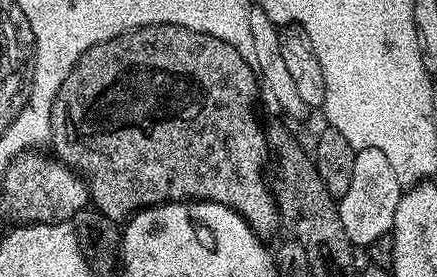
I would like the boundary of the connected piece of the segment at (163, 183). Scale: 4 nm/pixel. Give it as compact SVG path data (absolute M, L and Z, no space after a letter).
M154 24L144 28L135 28L131 32L121 34L117 38L109 38L89 50L69 70L65 82L61 82L61 90L57 90L57 98L51 107L50 147L54 155L63 163L74 168L87 182L87 191L92 205L101 214L116 222L126 221L143 208L151 208L155 204L169 204L185 200L212 200L218 204L229 206L260 238L268 238L275 231L280 231L281 221L275 205L275 195L269 187L265 169L269 164L269 141L264 128L255 117L255 99L261 92L261 84L257 72L249 63L247 56L237 54L233 46L226 44L221 38L213 38L209 34L201 34L197 30L189 30L172 24Z

